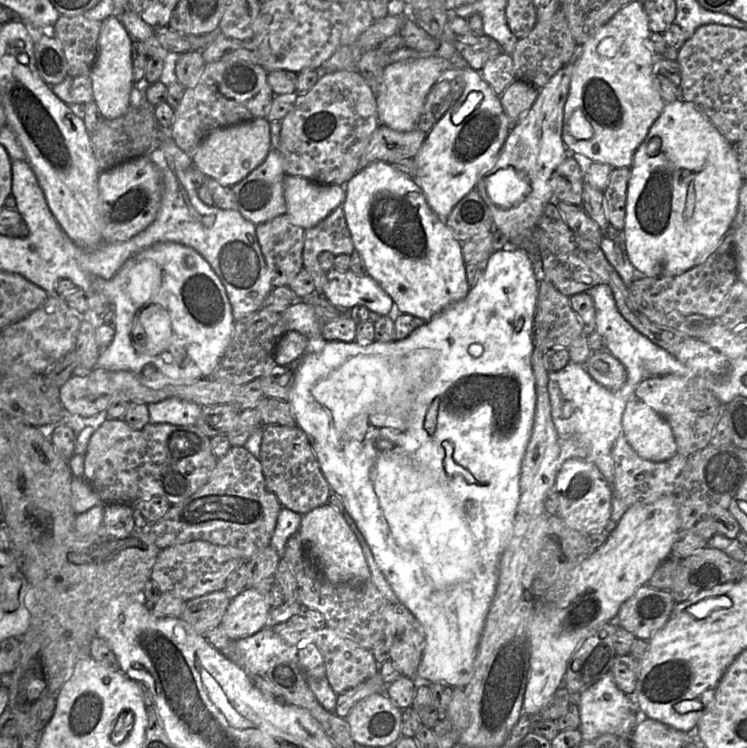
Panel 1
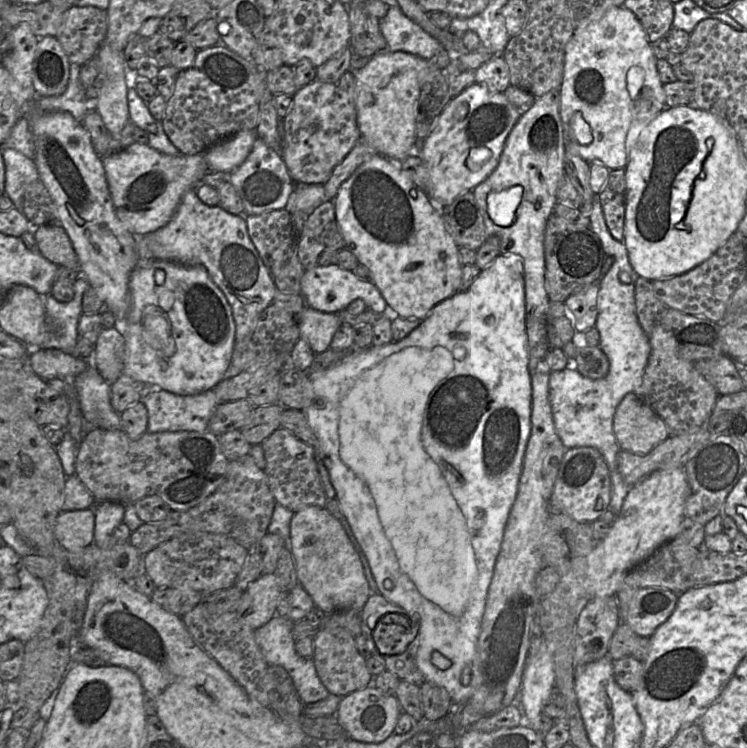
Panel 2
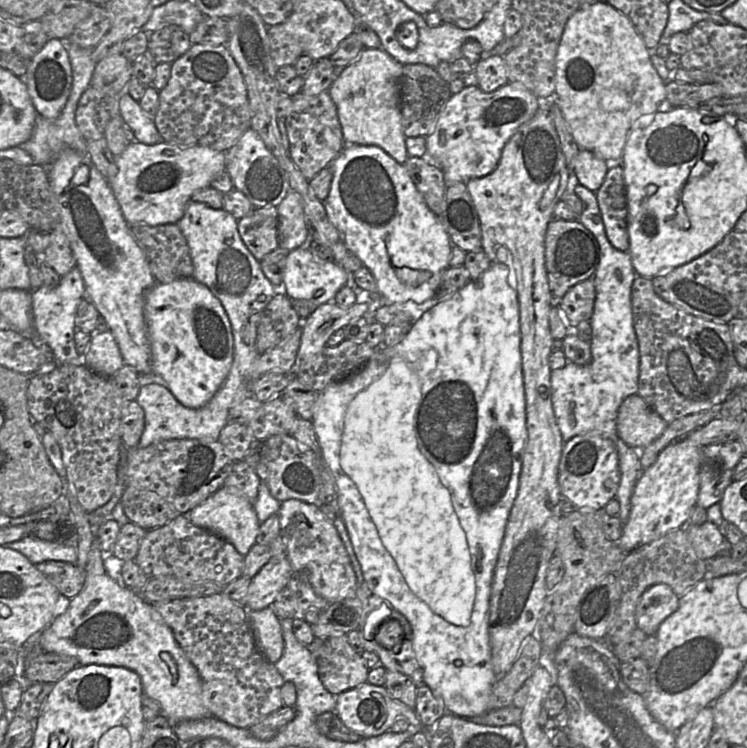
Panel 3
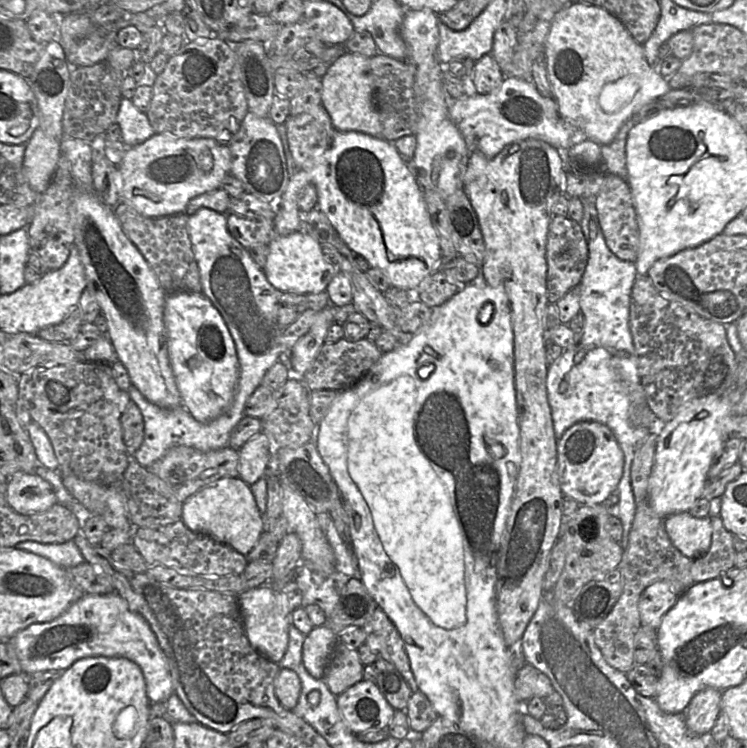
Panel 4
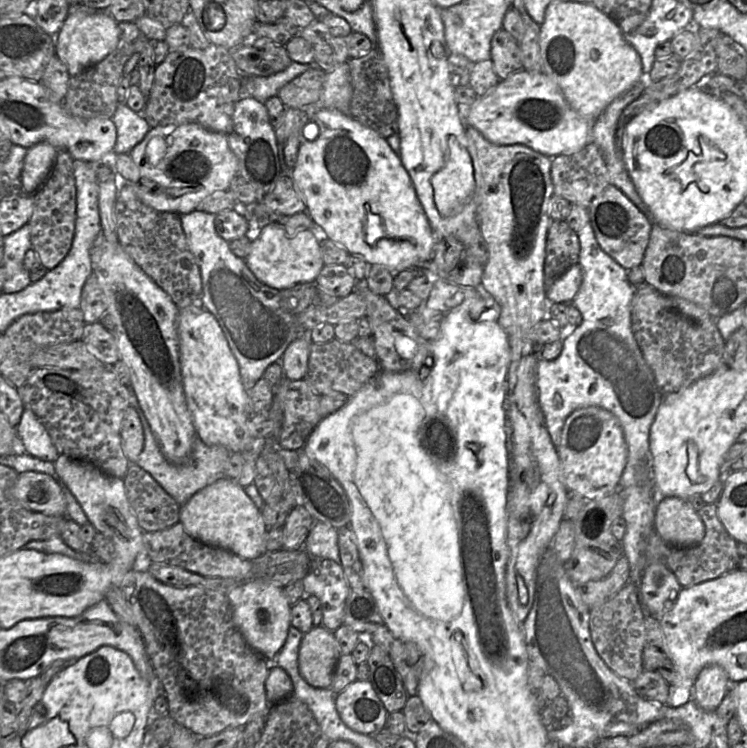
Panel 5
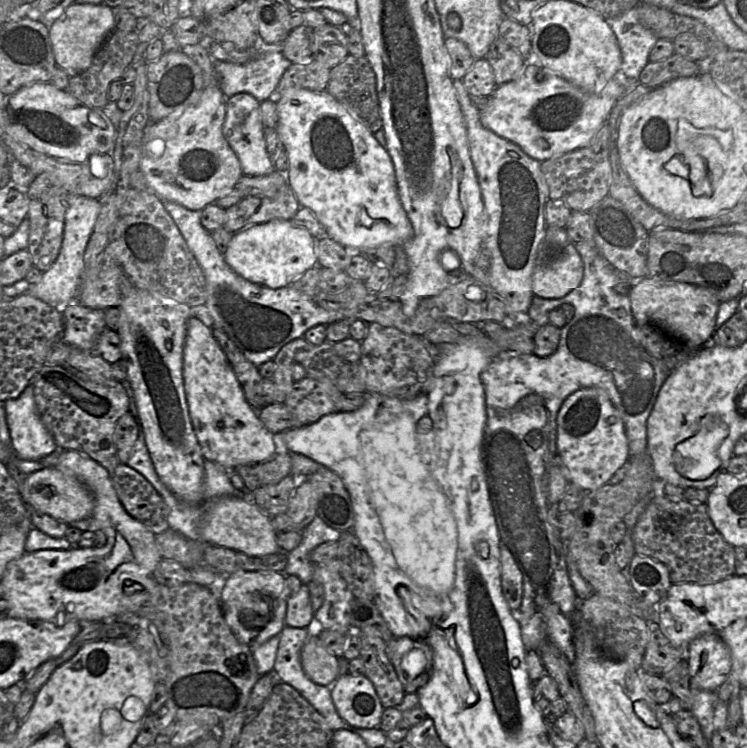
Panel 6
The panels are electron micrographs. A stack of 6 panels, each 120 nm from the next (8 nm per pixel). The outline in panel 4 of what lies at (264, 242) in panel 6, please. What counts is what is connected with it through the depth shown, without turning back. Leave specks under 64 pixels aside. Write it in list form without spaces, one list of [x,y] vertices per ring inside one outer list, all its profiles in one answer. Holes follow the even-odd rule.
[[[297,231],[288,235],[276,235],[268,244],[267,261],[263,272],[269,283],[282,292],[317,294],[326,288],[338,272],[337,267],[323,258],[320,244],[308,234]]]

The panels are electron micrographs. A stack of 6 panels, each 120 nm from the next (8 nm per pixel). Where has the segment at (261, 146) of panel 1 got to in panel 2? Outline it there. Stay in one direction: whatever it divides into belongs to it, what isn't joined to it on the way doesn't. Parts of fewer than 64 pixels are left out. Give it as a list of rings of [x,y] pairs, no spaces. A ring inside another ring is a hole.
[[[243,130],[200,154],[204,155],[209,169],[229,174],[246,160],[257,138],[255,130]]]

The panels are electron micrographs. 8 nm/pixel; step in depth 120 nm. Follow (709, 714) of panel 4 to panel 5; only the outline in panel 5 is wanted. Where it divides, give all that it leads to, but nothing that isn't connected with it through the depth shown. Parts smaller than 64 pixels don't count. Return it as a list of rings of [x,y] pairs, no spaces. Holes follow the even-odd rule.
[[[708,665],[699,672],[695,680],[692,699],[703,710],[716,711],[730,690],[730,685],[731,682],[721,666]]]

